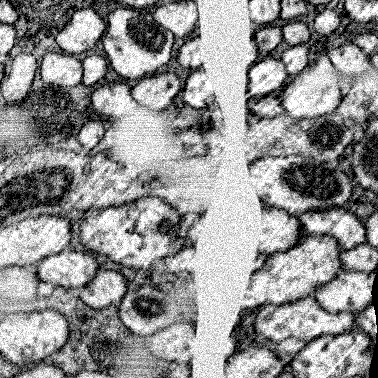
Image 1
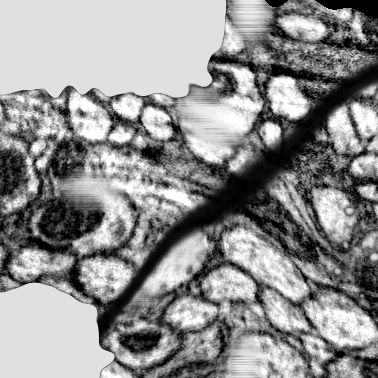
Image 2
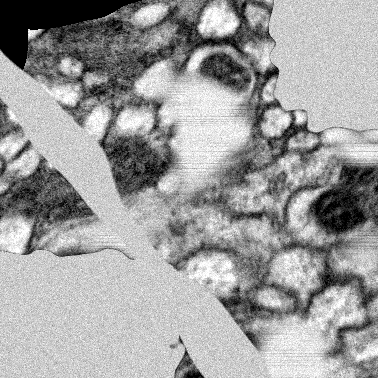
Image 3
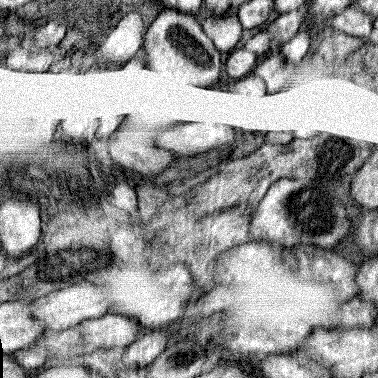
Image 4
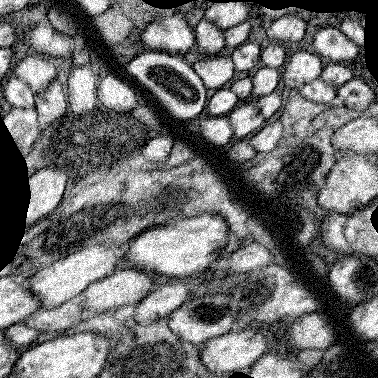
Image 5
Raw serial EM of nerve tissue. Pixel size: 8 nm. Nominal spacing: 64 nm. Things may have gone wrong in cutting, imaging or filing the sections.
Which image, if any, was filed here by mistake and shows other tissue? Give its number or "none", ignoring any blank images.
none

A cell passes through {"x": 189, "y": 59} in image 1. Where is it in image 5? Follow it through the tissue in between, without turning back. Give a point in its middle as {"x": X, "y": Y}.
{"x": 223, "y": 104}

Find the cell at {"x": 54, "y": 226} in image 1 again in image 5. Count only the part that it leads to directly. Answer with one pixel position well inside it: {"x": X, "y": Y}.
{"x": 58, "y": 283}

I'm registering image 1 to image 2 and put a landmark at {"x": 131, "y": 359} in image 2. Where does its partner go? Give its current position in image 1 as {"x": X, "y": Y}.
{"x": 149, "y": 326}

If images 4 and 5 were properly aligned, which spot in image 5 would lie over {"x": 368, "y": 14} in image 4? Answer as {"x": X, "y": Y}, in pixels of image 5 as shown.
{"x": 334, "y": 83}

